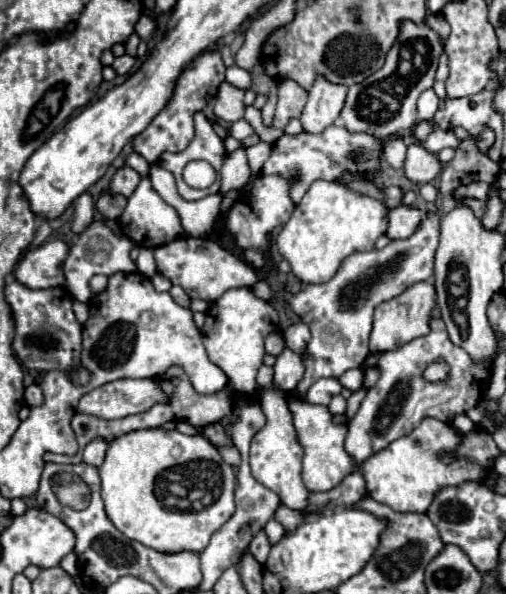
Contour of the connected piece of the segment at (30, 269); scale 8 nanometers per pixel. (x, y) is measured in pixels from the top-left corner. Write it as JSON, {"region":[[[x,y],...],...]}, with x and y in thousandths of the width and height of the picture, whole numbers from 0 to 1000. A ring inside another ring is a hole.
{"region":[[[99,404],[71,421],[55,421],[32,451],[32,468],[59,485],[126,481],[123,444],[138,414],[126,404]]]}

